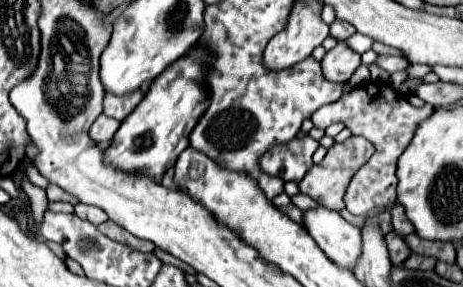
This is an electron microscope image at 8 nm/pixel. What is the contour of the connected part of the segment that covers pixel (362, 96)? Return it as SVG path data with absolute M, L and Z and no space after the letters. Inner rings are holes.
M383 82L361 84L361 86L345 92L337 102L325 104L313 112L311 120L315 127L325 130L333 122L341 122L353 134L367 138L375 146L375 154L369 158L369 162L365 166L361 166L355 172L351 184L347 186L345 206L351 214L359 216L359 214L367 214L371 208L377 208L377 206L391 208L395 204L395 200L397 200L397 192L395 192L397 160L403 154L403 150L409 146L417 124L423 122L431 112L433 112L431 104L415 108L407 102L407 98L403 94L385 86Z

